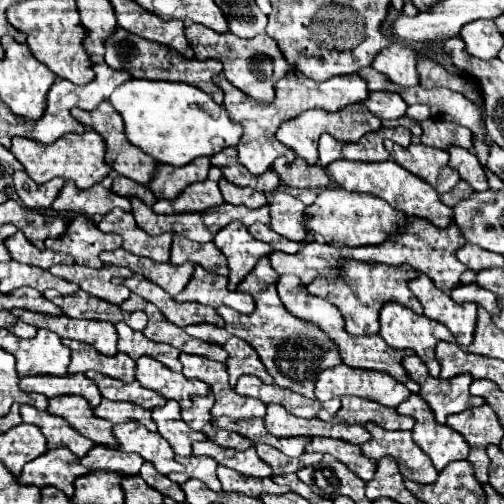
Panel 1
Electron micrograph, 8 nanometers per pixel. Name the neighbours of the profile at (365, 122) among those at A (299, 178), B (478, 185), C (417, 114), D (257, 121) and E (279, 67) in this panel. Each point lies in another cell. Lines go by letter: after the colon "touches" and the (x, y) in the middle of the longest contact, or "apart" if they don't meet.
A: touches (306, 162)
B: apart
C: apart
D: touches (307, 111)
E: apart

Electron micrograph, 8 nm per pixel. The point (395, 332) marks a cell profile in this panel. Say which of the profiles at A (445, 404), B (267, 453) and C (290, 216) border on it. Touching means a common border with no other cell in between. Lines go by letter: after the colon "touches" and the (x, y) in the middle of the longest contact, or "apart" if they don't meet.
A: touches (425, 366)
B: apart
C: apart

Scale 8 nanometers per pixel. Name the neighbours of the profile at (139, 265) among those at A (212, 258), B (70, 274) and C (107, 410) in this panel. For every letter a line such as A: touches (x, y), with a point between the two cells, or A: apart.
A: touches (181, 263)
B: touches (120, 266)
C: apart

